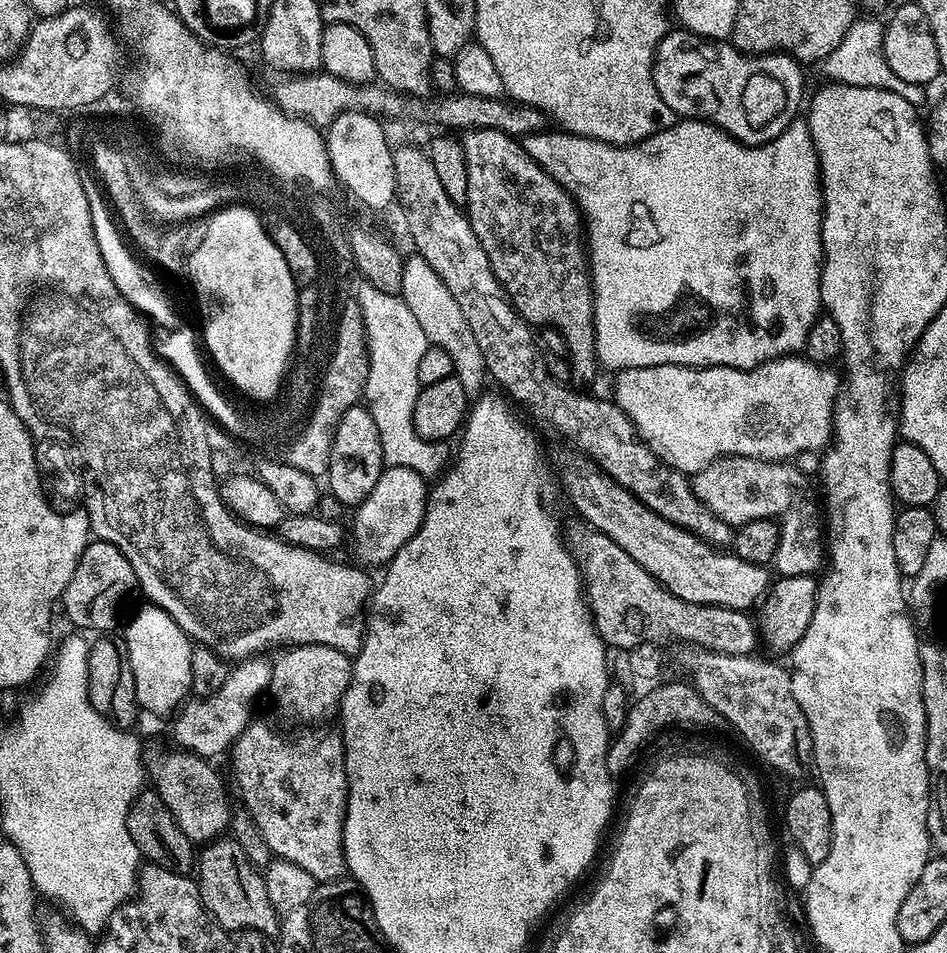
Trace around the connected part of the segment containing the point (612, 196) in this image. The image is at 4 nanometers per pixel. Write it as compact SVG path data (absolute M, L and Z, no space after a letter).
M797 118L778 138L765 144L749 146L740 144L715 124L706 120L677 119L666 130L654 134L637 144L615 148L589 136L573 136L563 130L545 130L533 136L523 137L526 154L554 178L576 202L586 229L588 270L592 274L592 301L594 302L594 334L596 335L596 359L611 370L681 364L691 368L756 368L765 360L777 360L779 356L796 354L806 342L810 326L821 315L819 287L808 288L808 264L819 265L824 251L818 242L808 244L808 228L819 229L821 209L818 207L818 169L816 147L808 129L808 121Z

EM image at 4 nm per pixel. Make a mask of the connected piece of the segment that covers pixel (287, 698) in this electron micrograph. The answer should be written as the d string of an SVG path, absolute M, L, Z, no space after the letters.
M297 644L272 668L272 681L268 692L276 708L288 720L297 720L304 726L312 726L315 720L324 720L335 713L340 700L352 681L353 657L347 652L326 644Z

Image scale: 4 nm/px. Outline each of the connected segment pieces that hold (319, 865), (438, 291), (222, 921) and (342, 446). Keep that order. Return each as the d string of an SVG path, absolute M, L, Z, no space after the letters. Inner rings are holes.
M257 722L249 723L248 728L243 732L241 736L236 739L235 744L232 745L230 749L230 757L232 756L232 776L236 779L236 788L240 791L240 800L245 804L243 806L246 809L246 812L252 816L254 822L257 824L258 830L261 831L262 838L265 839L266 846L269 847L269 850L272 851L273 857L285 860L286 862L294 862L294 866L302 866L302 870L306 870L308 874L310 874L317 882L322 884L330 884L337 880L343 880L346 876L346 861L344 858L344 809L348 806L348 775L346 774L346 770L344 769L344 741L342 739L341 733L339 731L336 732L312 732L316 730L308 730L305 736L296 736L291 740L288 736L283 736L280 732L275 732L274 729L271 728L268 724L256 724Z
M408 258L404 260L399 295L404 297L406 306L410 306L414 319L426 334L429 345L441 347L450 356L454 375L458 382L462 382L462 390L466 390L468 401L476 401L485 391L484 380L489 379L486 358L482 358L482 350L478 350L478 342L470 330L470 322L462 318L462 310L458 302L454 302L454 294L446 290L446 282L442 282L442 278L438 278L438 274L430 270L430 262Z
M221 838L203 845L198 856L200 897L212 919L229 934L239 934L246 928L275 933L278 913L266 894L263 875L250 861L233 838Z
M357 406L346 410L336 427L336 433L330 446L330 466L326 483L332 496L340 504L358 506L368 497L370 490L378 482L385 470L382 442L378 438L378 426L374 426L374 418L367 407Z

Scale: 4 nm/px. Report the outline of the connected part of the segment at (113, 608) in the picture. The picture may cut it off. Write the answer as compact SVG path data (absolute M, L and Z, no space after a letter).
M93 539L84 547L78 566L74 570L74 578L66 586L62 597L62 608L72 624L80 628L89 628L96 634L108 634L120 620L120 603L137 587L134 570L130 562L122 554L117 544L110 541Z

